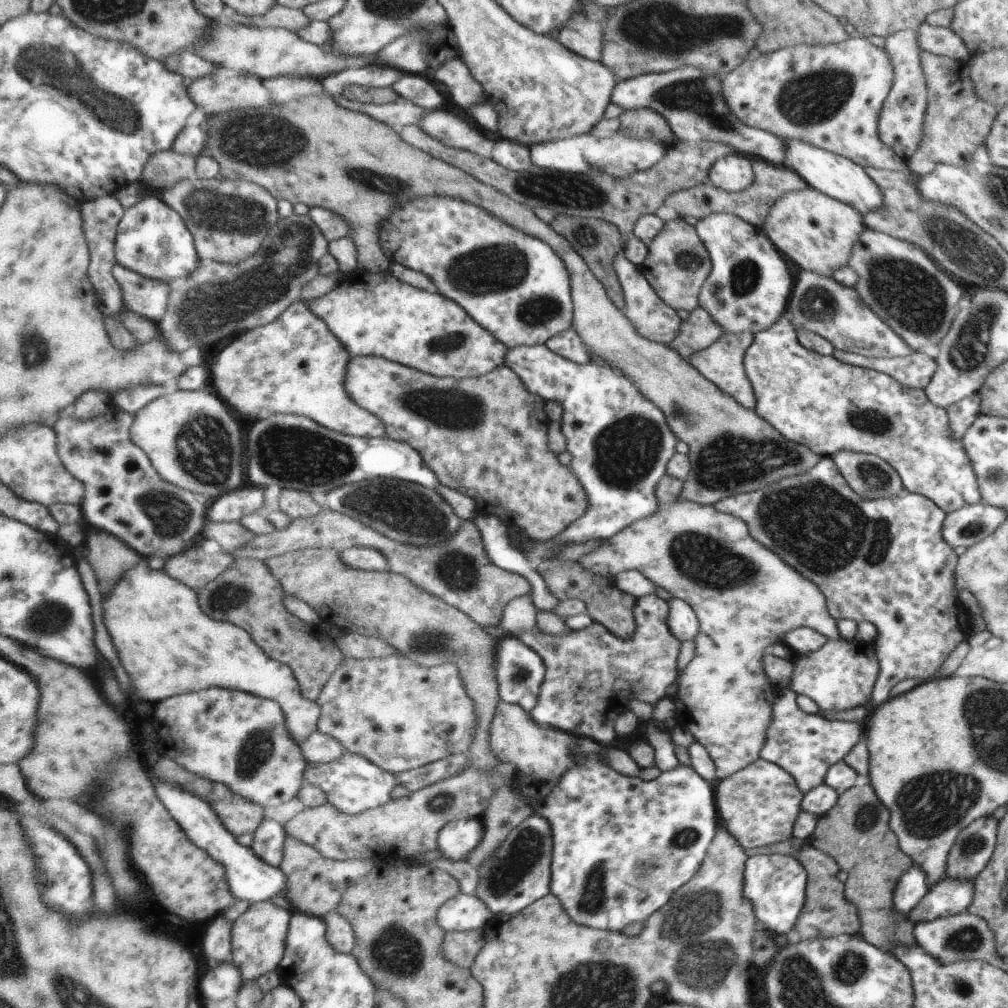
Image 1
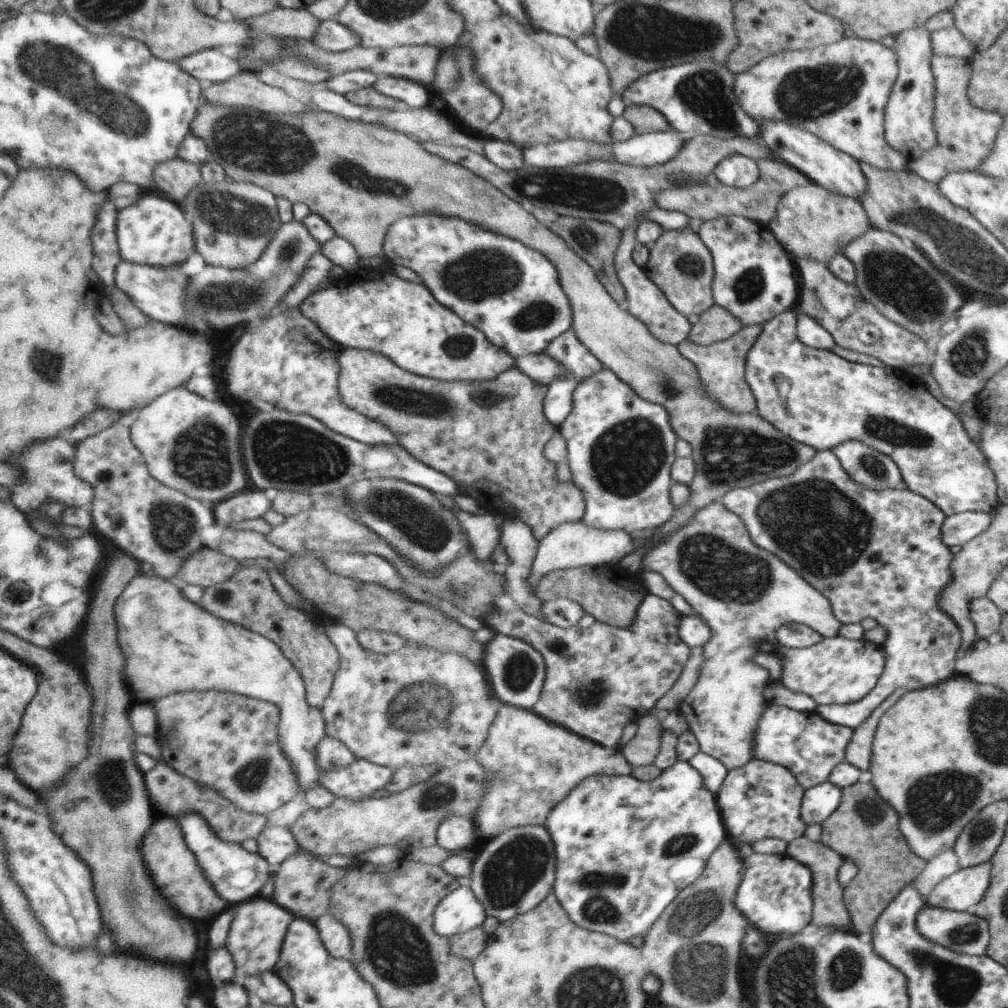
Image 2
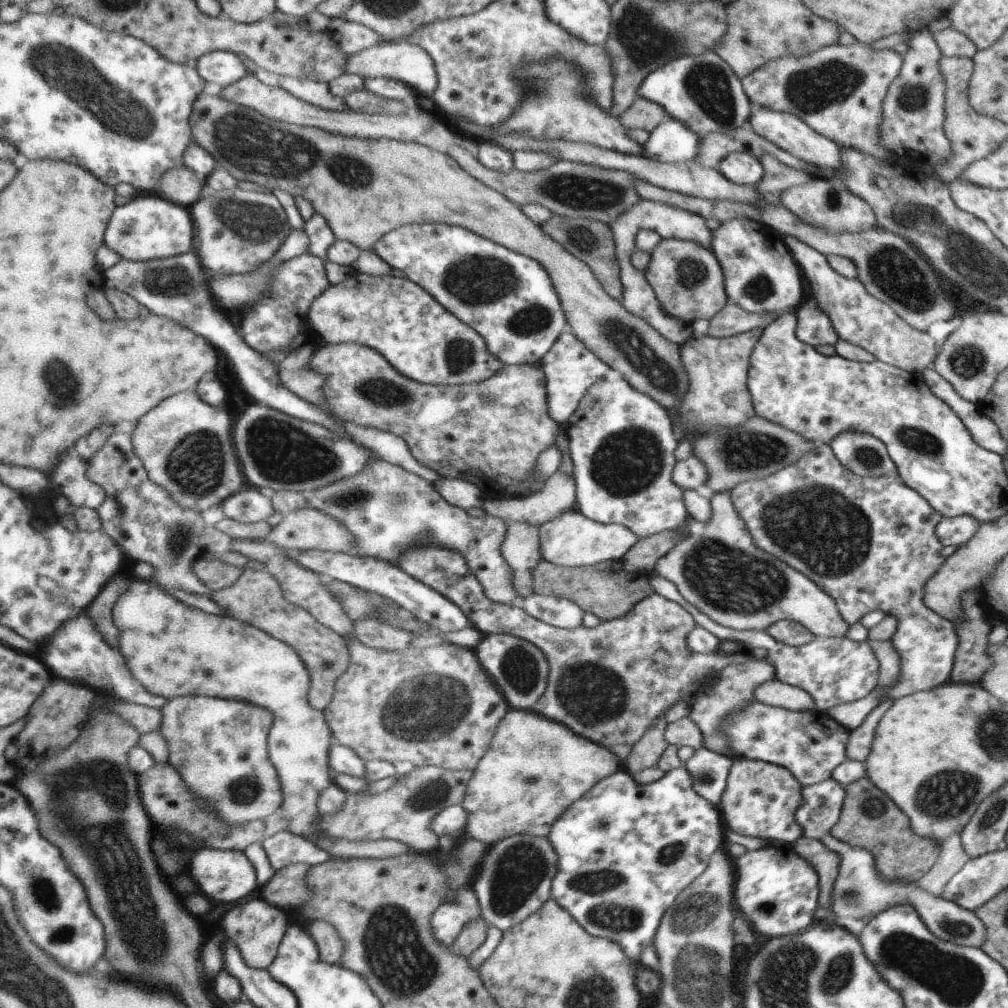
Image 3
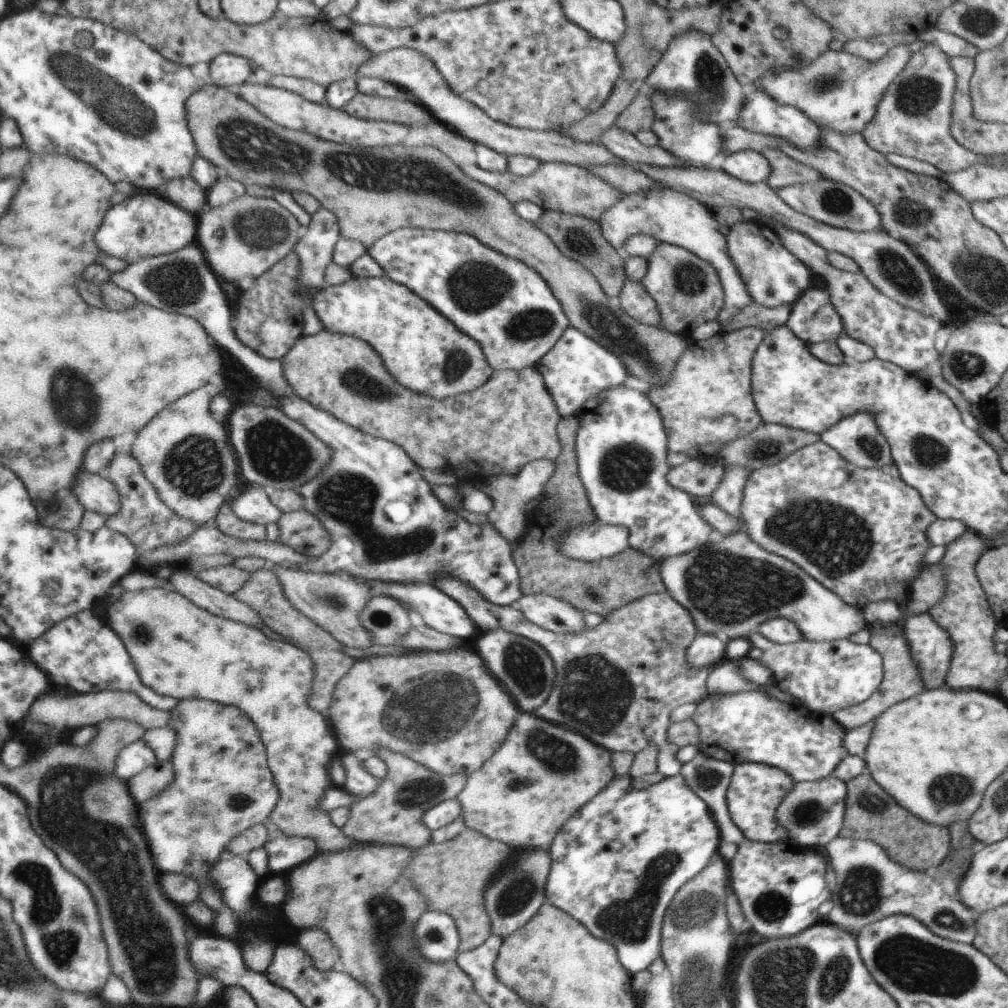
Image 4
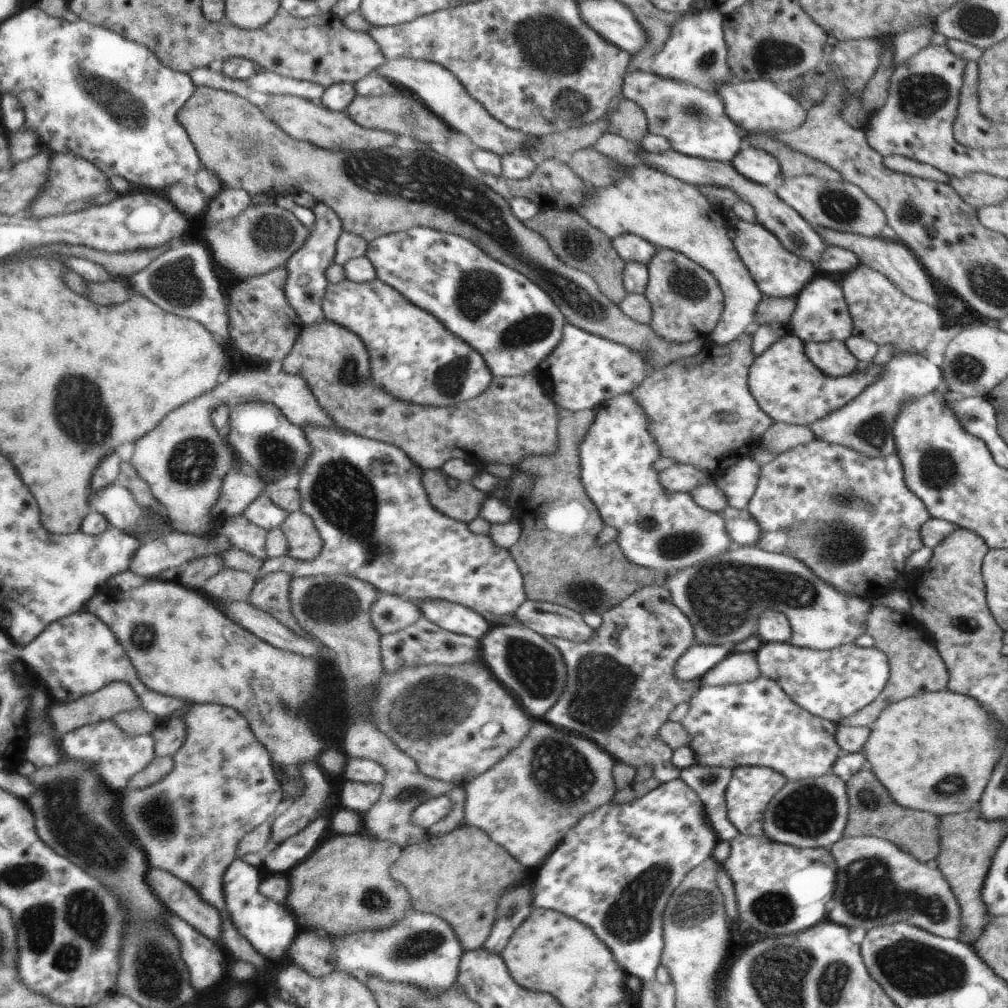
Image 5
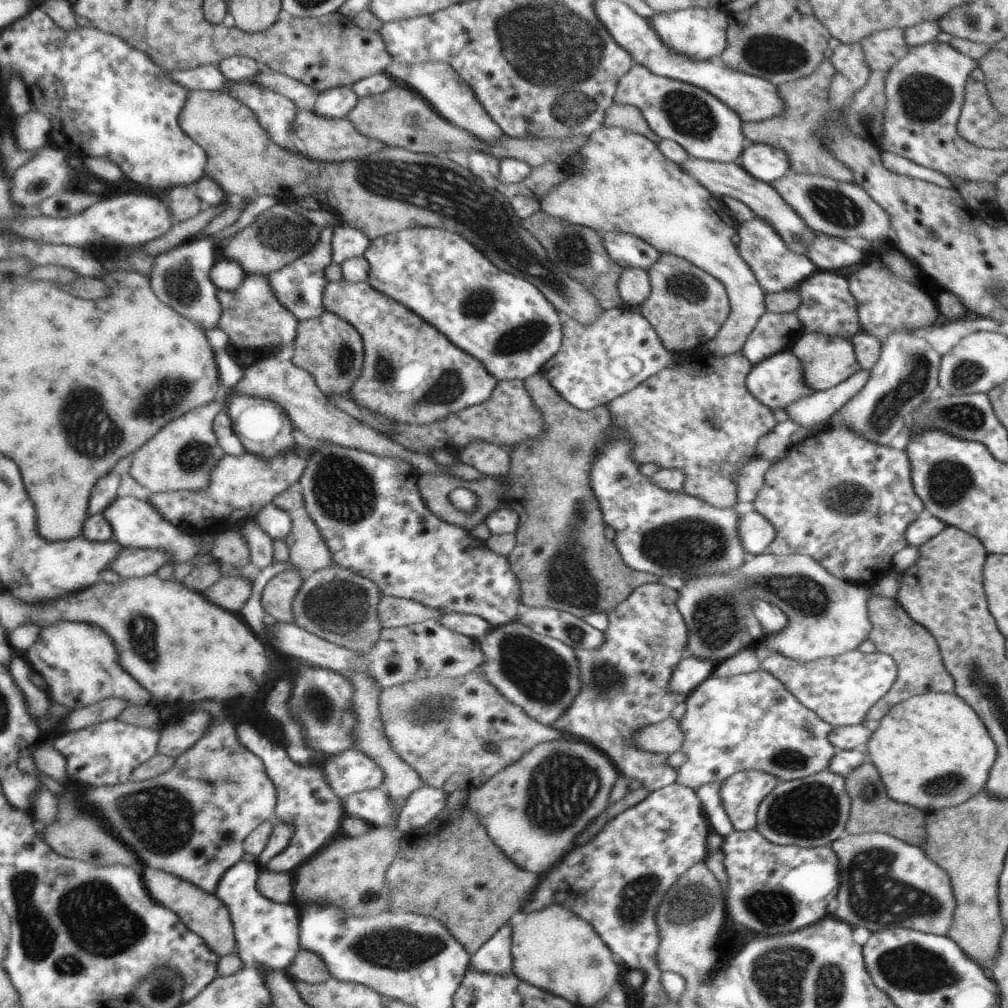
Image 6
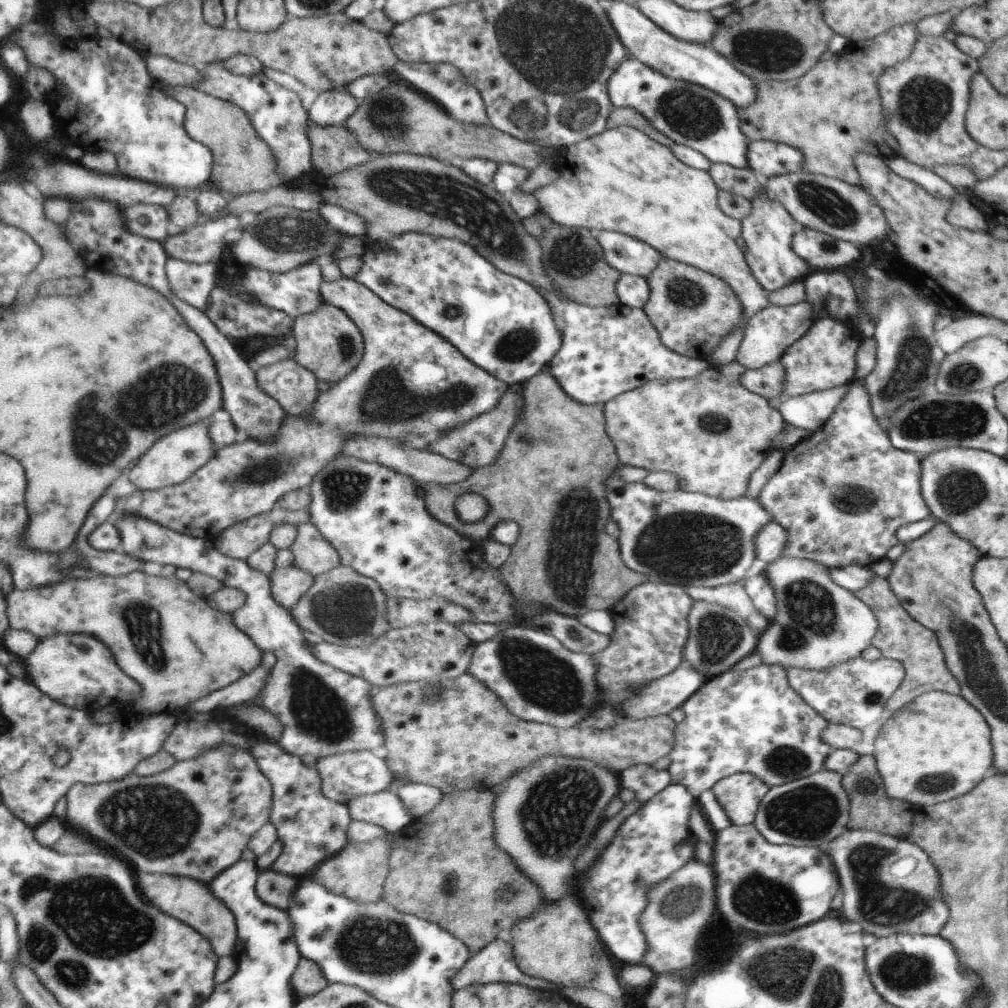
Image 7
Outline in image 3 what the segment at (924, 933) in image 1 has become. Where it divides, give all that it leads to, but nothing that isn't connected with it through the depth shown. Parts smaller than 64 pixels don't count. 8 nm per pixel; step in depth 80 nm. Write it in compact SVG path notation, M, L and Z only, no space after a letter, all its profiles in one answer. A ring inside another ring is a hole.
M821 835L818 838L821 844L839 855L838 876L834 880L833 896L831 897L831 920L835 925L847 928L849 932L858 935L871 917L886 910L887 907L898 906L898 904L911 905L927 930L944 941L951 941L960 947L971 947L981 949L986 942L986 927L978 919L975 912L962 909L954 902L948 901L941 896L928 893L921 885L903 883L902 881L887 881L881 870L877 868L875 856L871 850L861 846L851 846L845 842L838 841L831 835Z

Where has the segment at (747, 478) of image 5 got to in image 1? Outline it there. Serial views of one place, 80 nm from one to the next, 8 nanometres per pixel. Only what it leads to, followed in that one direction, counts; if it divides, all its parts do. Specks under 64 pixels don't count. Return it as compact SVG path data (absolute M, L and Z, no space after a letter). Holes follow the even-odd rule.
M673 499L668 505L661 505L659 503L658 511L654 512L654 515L644 516L642 519L633 522L630 526L623 527L618 534L604 539L604 543L598 546L598 549L593 549L590 553L583 555L580 559L576 560L576 563L583 565L589 572L599 573L599 576L615 576L621 571L635 570L640 572L645 578L648 578L655 586L659 586L666 590L675 598L680 598L691 607L691 610L697 617L699 626L697 634L694 636L694 651L693 657L689 660L682 673L678 676L678 687L676 688L676 694L672 698L674 702L674 713L672 720L674 725L680 726L687 732L691 733L694 740L701 743L701 746L705 747L709 758L714 762L715 779L720 781L723 777L729 776L742 768L745 768L748 764L754 762L755 759L761 754L763 743L766 740L767 727L771 722L772 715L772 702L771 698L775 699L777 694L765 694L769 682L763 674L763 668L761 668L761 654L763 650L767 648L767 642L769 640L777 640L782 642L782 638L791 629L797 627L809 627L815 629L815 632L822 633L824 637L829 640L839 641L843 640L838 633L836 622L827 614L825 610L824 598L819 589L810 581L807 580L802 574L795 572L793 568L785 566L771 550L763 548L760 542L757 542L754 537L750 535L749 526L739 517L731 516L729 513L719 512L718 509L713 508L712 505L700 505L697 503L689 502L683 499Z

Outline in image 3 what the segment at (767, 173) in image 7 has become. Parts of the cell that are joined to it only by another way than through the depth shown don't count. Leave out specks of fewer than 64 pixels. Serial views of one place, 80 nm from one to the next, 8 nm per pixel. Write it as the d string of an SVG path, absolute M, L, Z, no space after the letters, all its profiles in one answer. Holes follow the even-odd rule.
M732 152L718 162L716 169L729 182L749 187L756 185L762 175L759 160L746 152Z

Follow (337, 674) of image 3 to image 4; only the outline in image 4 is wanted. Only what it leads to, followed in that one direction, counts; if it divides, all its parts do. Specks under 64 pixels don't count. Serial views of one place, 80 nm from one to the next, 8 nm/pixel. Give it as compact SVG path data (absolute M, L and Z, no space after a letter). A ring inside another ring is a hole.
M267 566L260 571L250 573L248 581L241 590L232 594L237 600L248 604L264 621L271 634L289 641L291 644L302 648L312 656L314 662L315 680L310 696L311 708L325 714L334 702L334 692L338 682L354 667L357 661L351 648L335 638L319 623L308 617L293 605L284 594L284 586L279 577Z

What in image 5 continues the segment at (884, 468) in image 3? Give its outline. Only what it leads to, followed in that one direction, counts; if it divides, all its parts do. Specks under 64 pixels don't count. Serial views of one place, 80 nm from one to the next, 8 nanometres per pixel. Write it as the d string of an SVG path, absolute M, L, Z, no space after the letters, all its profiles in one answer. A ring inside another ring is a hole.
M903 353L886 362L881 369L878 381L869 385L859 396L845 403L835 412L813 421L807 428L811 429L815 438L829 444L854 449L862 457L878 459L895 452L892 439L893 419L903 399L918 397L936 390L939 382L940 369L925 358L925 355Z

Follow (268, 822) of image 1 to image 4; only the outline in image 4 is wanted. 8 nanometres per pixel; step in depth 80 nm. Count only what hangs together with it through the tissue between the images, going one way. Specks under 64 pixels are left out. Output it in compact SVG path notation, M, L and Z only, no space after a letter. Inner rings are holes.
M283 835L267 841L265 850L269 872L285 874L315 858L319 853L317 843L309 837Z

